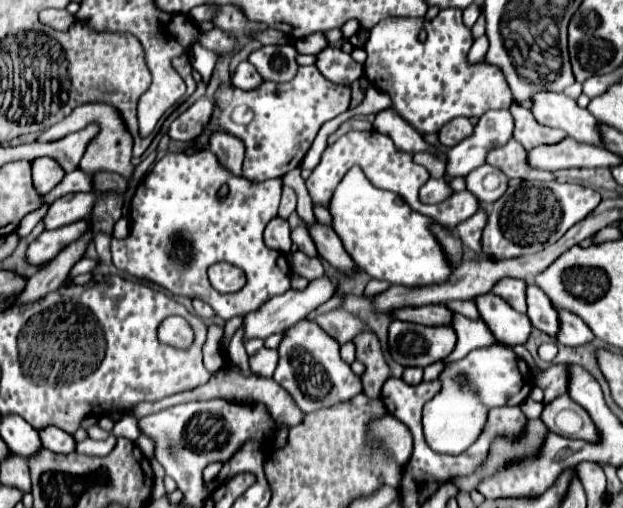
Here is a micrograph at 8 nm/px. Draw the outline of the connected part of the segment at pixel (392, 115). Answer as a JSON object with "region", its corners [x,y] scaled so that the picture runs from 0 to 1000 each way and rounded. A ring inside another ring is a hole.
{"region":[[[632,215],[610,219],[600,234],[600,254],[623,266],[632,278],[632,285],[652,301],[671,301],[671,297],[700,301],[700,293],[687,285],[677,274],[677,266],[652,234],[645,234]]]}

